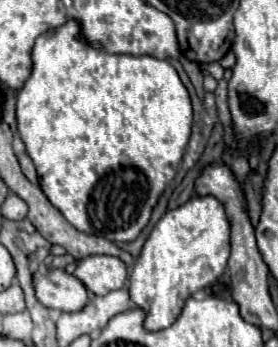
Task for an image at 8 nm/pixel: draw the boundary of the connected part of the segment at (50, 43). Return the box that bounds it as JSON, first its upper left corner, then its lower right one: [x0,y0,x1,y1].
[17,21,191,243]

